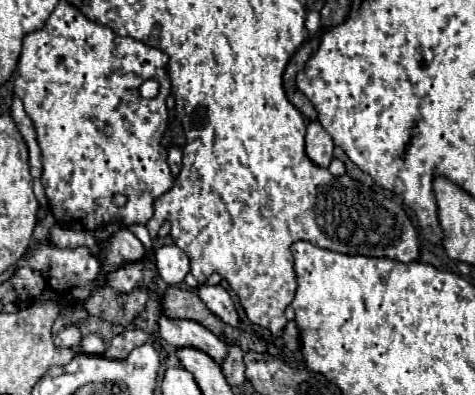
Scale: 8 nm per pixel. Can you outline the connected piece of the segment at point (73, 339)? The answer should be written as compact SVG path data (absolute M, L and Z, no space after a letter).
M67 326L63 332L53 336L53 344L57 348L73 348L79 346L79 342L81 342L81 332L77 326Z

